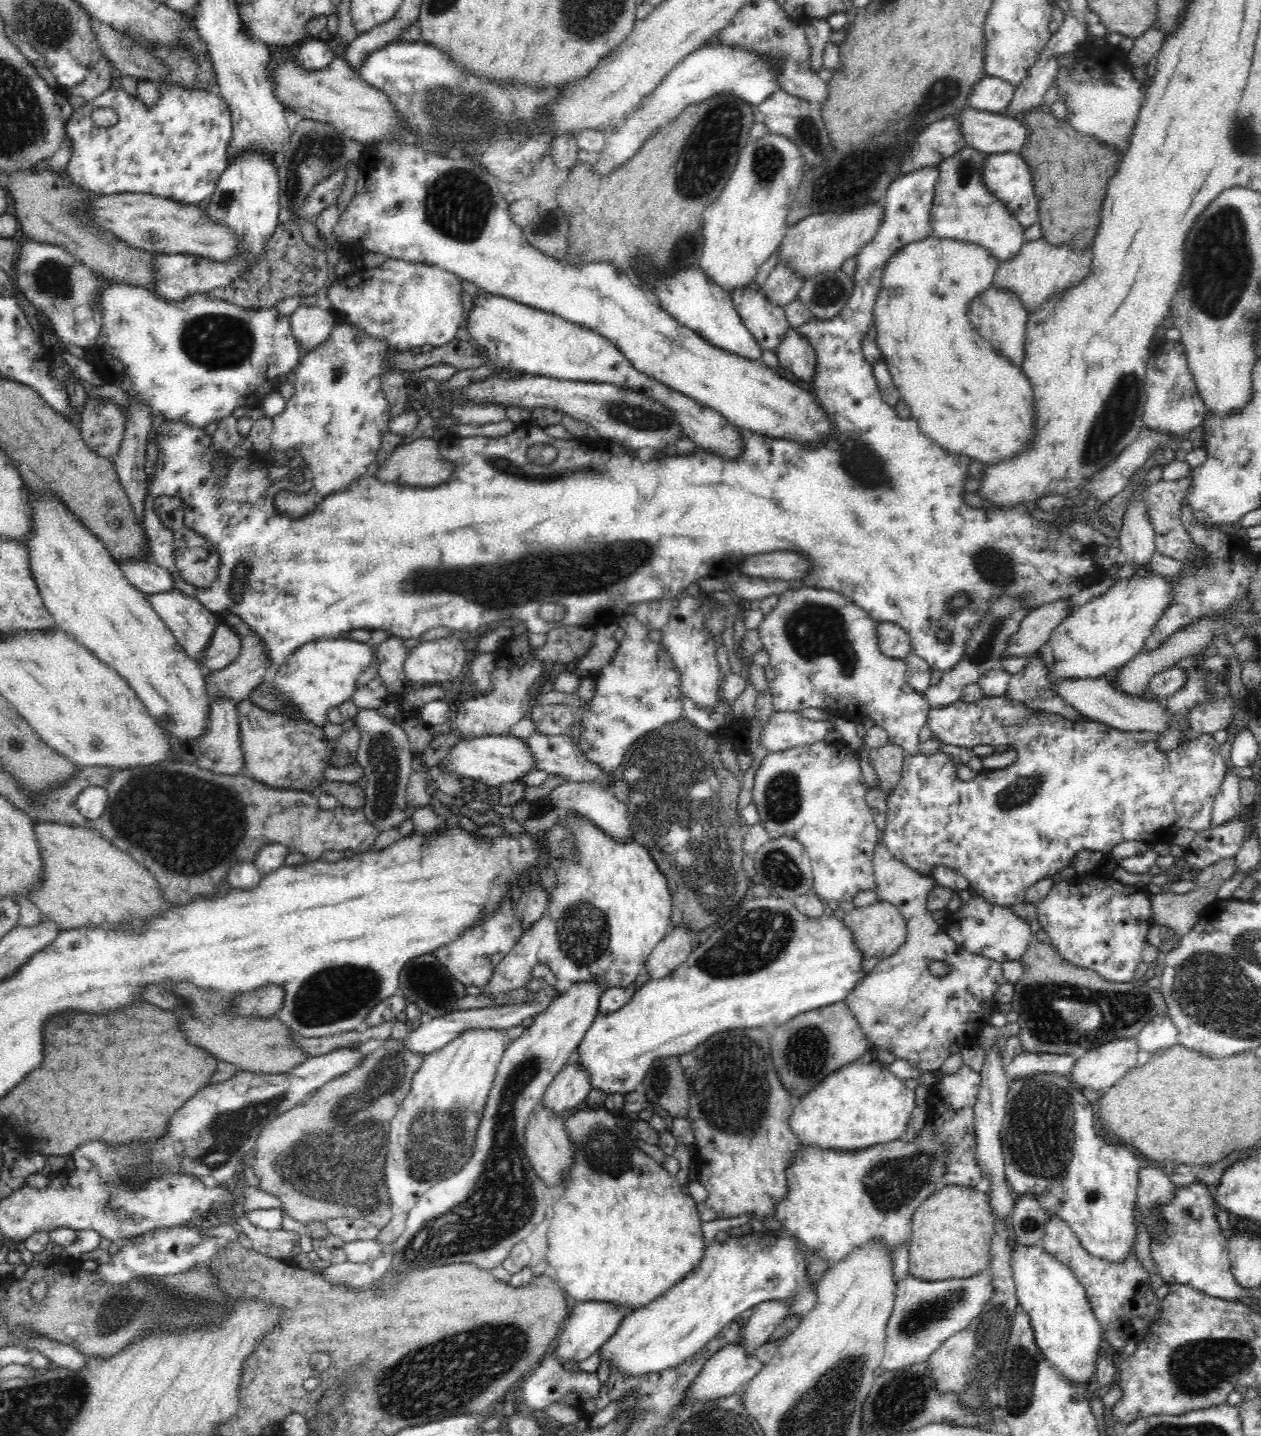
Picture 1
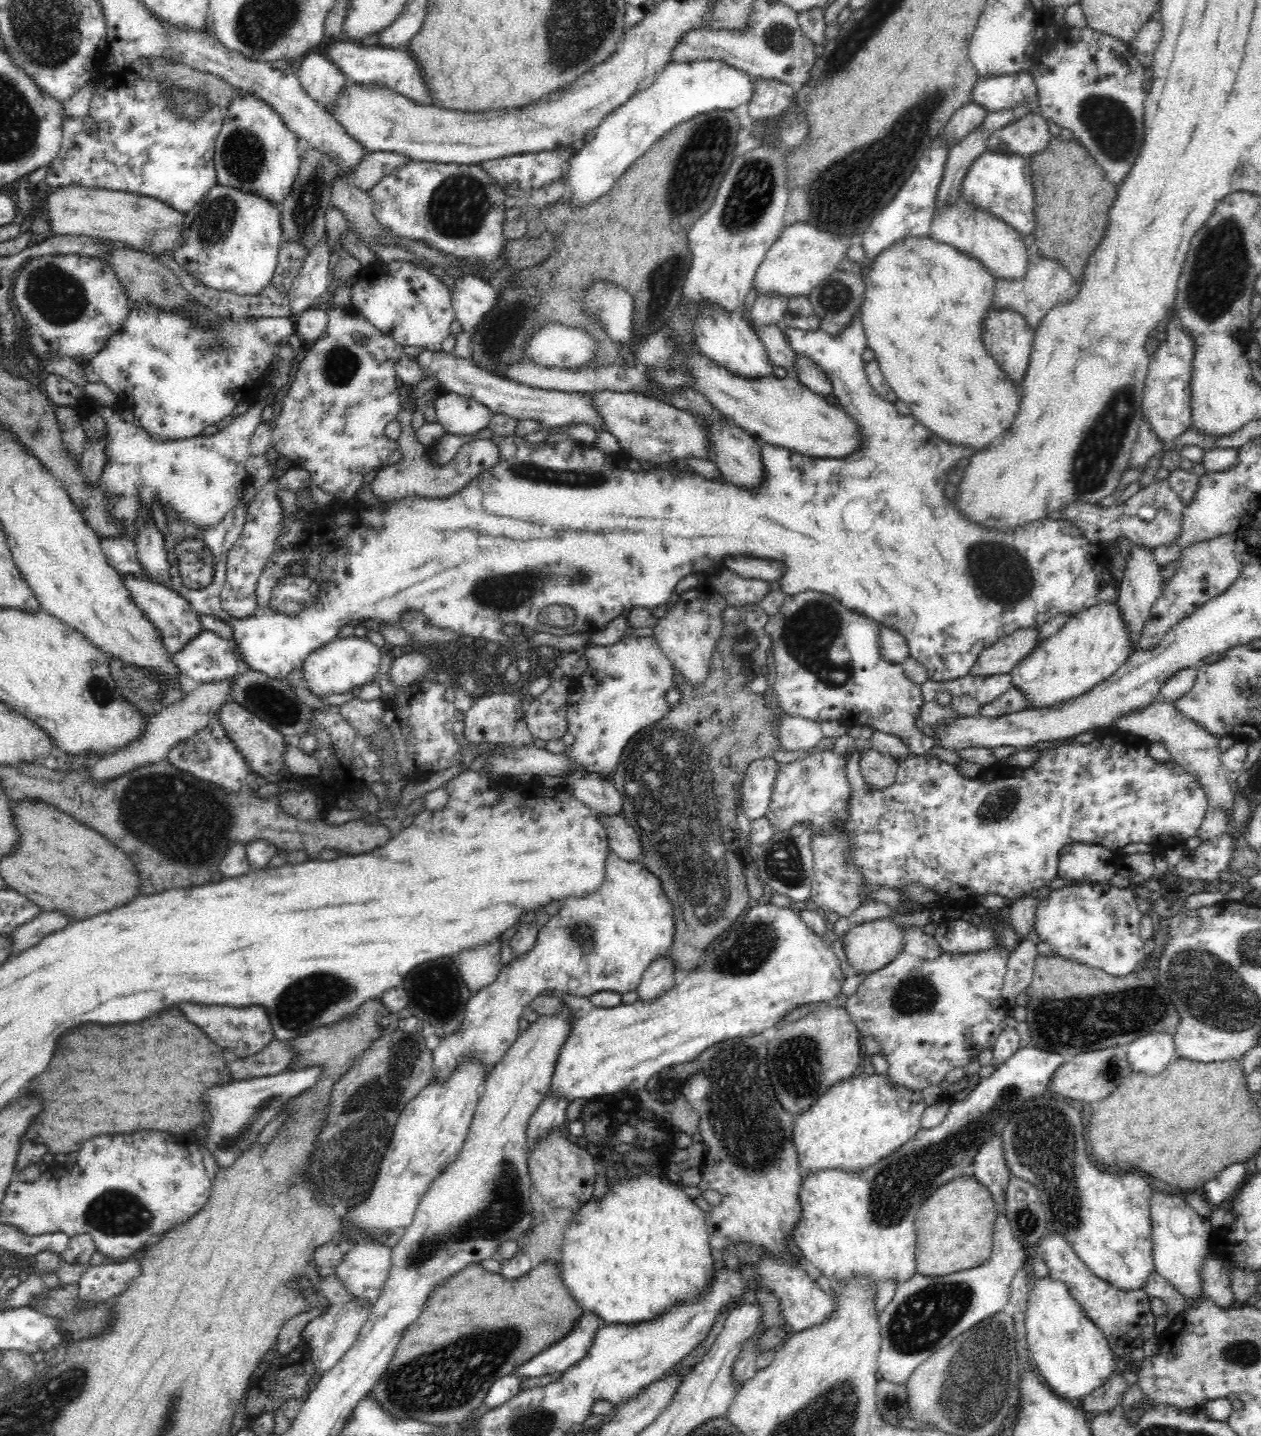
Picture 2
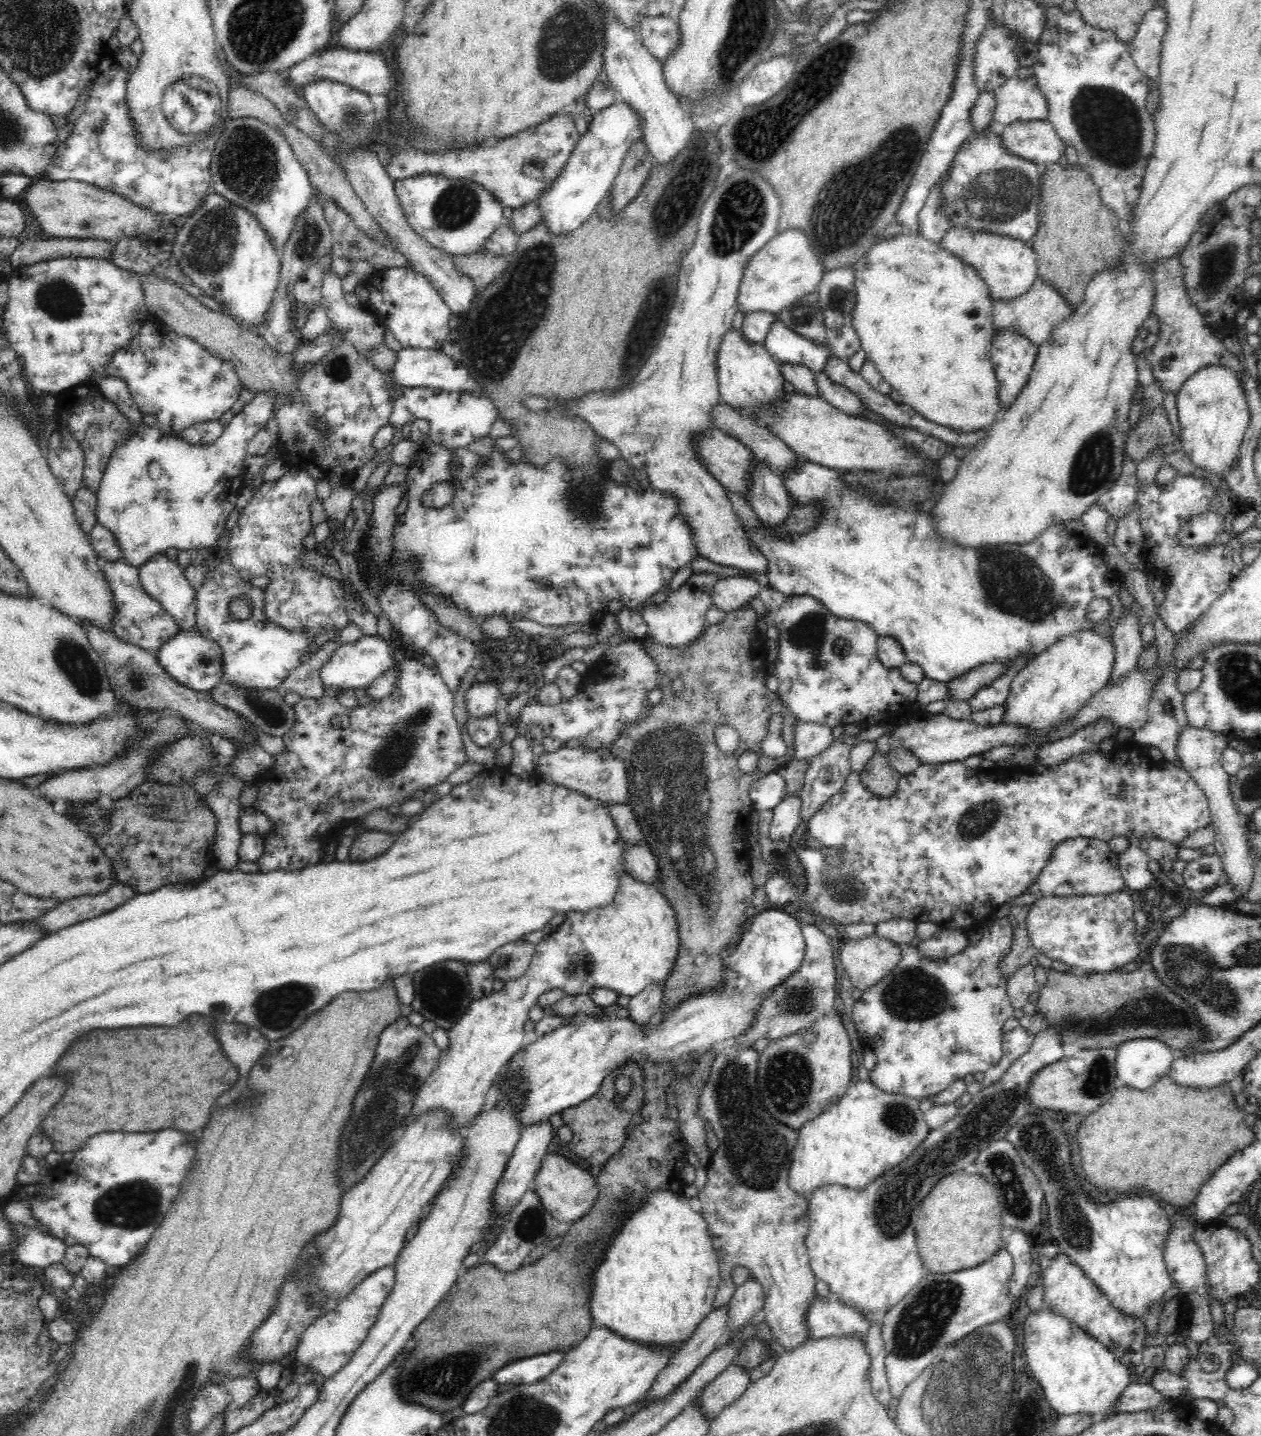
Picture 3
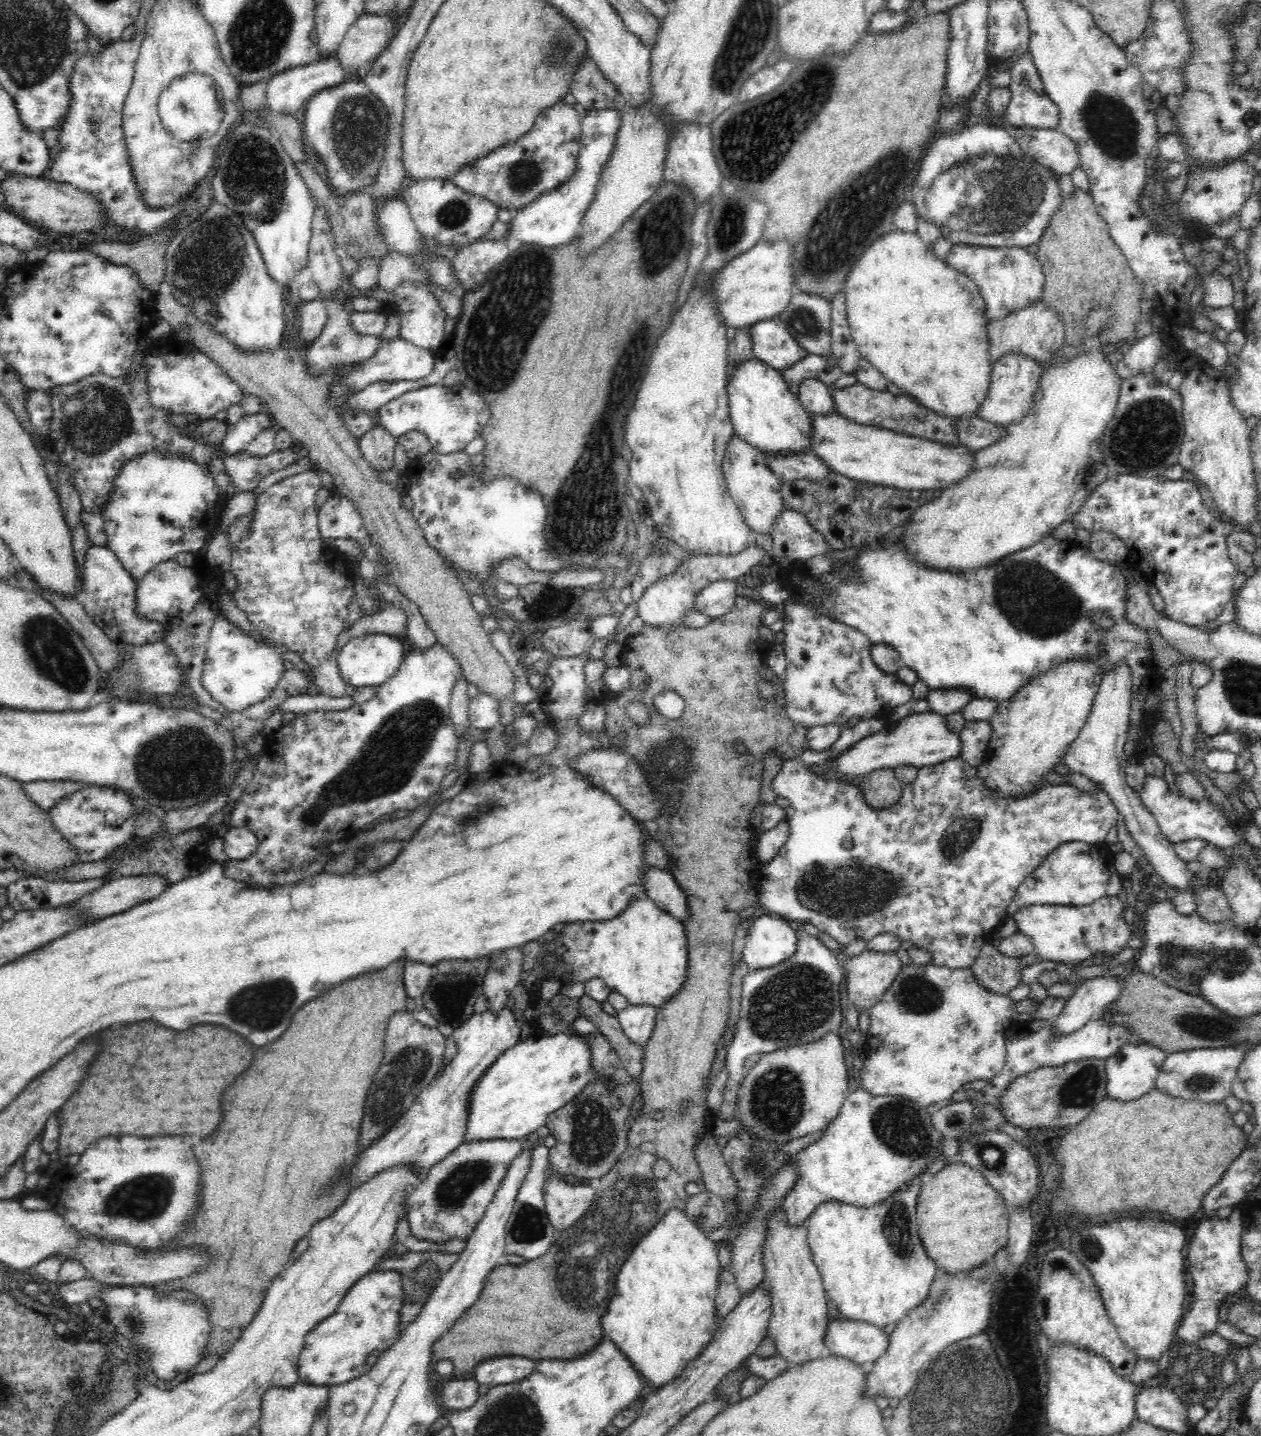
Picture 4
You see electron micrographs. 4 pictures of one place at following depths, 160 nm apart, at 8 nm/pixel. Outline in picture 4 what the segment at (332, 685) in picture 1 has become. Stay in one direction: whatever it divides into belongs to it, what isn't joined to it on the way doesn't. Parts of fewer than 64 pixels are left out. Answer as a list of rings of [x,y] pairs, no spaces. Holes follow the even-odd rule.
[[[366,634],[352,638],[338,650],[338,666],[349,688],[378,687],[398,670],[404,658],[402,643],[392,635]]]

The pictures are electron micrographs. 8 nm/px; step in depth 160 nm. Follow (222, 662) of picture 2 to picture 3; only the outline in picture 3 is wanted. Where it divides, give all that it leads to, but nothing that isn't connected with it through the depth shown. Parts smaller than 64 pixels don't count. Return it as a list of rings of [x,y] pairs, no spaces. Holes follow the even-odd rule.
[[[196,630],[179,632],[154,652],[160,667],[174,679],[174,682],[196,692],[214,688],[222,678],[222,655],[216,643],[208,641]]]

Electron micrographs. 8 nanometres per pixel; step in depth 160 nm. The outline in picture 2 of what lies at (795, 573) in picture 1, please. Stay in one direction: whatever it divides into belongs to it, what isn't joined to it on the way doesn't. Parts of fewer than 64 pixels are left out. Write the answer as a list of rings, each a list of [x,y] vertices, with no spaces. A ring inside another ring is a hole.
[[[729,555],[723,561],[723,568],[747,579],[762,579],[769,583],[784,574],[783,566],[772,560]]]

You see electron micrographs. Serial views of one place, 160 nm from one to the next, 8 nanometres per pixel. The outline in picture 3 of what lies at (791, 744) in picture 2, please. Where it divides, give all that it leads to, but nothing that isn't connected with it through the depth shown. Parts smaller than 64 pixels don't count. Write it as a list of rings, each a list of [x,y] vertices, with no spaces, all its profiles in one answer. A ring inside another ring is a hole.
[[[799,722],[794,729],[793,758],[797,762],[810,762],[812,757],[824,752],[834,739],[832,729],[825,724]]]

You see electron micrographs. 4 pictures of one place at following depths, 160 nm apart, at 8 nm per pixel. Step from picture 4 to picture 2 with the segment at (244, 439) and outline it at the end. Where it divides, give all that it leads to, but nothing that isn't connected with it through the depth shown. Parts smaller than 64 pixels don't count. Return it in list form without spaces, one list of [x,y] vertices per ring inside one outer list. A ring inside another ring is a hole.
[[[291,346],[283,347],[279,354],[277,355],[277,367],[276,372],[273,376],[268,380],[268,384],[270,384],[270,396],[268,396],[268,400],[258,400],[252,404],[249,404],[248,410],[244,412],[244,414],[240,414],[240,416],[233,418],[233,421],[228,426],[219,429],[219,431],[212,436],[202,436],[201,434],[198,436],[194,436],[189,439],[178,439],[178,440],[166,440],[162,438],[157,438],[156,436],[150,434],[147,430],[144,430],[144,427],[140,426],[138,423],[130,423],[126,420],[122,419],[120,410],[116,411],[114,409],[110,409],[109,407],[102,406],[99,402],[95,399],[92,399],[94,403],[96,403],[96,413],[100,415],[100,417],[104,418],[107,425],[107,438],[106,438],[106,447],[104,448],[104,453],[106,453],[106,464],[104,464],[104,468],[102,470],[102,474],[100,475],[98,487],[100,487],[100,491],[108,497],[108,501],[110,501],[110,511],[112,511],[112,517],[116,519],[116,523],[122,527],[122,531],[124,531],[124,535],[130,539],[130,541],[134,542],[135,544],[135,524],[137,518],[140,515],[146,513],[146,517],[150,515],[152,517],[152,508],[153,505],[157,502],[160,505],[160,508],[164,510],[164,515],[166,518],[168,517],[176,517],[176,519],[180,519],[184,525],[190,523],[190,525],[194,525],[195,530],[197,532],[205,531],[210,527],[216,526],[219,522],[222,522],[222,519],[230,512],[241,500],[242,492],[244,489],[251,484],[252,479],[250,478],[249,474],[246,472],[246,461],[250,458],[250,449],[249,444],[251,441],[251,436],[254,434],[254,431],[263,423],[262,414],[266,407],[270,406],[269,398],[274,397],[277,400],[280,399],[281,395],[286,391],[288,388],[289,381],[292,380],[292,376],[294,376],[294,370],[296,366],[299,364],[300,360],[304,356],[304,351],[302,349],[299,350],[298,354],[295,354],[295,350],[291,348]]]

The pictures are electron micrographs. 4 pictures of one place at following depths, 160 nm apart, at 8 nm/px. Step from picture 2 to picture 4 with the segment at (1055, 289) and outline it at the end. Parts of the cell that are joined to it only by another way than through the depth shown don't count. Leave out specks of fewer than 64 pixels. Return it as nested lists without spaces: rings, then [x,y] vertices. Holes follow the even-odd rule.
[[[1038,302],[1001,320],[989,322],[987,338],[989,341],[987,352],[992,365],[1008,354],[1022,354],[1041,364],[1050,360],[1066,344],[1063,321],[1052,310],[1048,310],[1043,302]]]

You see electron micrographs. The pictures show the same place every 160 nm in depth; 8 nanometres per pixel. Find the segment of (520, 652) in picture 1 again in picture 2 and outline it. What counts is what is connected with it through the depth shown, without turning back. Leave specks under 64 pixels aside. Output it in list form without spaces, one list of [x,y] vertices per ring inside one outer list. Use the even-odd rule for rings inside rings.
[[[496,692],[492,696],[477,698],[463,715],[464,736],[468,742],[473,742],[476,745],[482,744],[482,742],[490,742],[492,744],[502,742],[502,744],[510,747],[510,749],[534,745],[535,738],[528,731],[524,720],[522,720],[524,710],[518,701],[517,695],[506,694],[505,696],[501,696]]]

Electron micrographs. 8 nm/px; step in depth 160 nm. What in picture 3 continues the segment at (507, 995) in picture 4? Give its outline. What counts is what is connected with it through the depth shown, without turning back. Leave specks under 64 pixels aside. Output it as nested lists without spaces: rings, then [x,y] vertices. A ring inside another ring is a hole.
[[[523,939],[497,948],[486,960],[492,967],[495,986],[502,986],[523,975],[530,964],[534,950],[535,946]]]

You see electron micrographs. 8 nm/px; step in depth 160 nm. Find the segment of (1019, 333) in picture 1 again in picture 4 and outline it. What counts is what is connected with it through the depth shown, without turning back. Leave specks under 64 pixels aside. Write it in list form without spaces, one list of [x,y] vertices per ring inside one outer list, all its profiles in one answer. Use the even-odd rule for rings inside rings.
[[[1008,354],[997,360],[991,367],[988,391],[974,417],[1004,428],[1018,424],[1032,410],[1034,395],[1040,386],[1043,371],[1040,364],[1022,354]]]

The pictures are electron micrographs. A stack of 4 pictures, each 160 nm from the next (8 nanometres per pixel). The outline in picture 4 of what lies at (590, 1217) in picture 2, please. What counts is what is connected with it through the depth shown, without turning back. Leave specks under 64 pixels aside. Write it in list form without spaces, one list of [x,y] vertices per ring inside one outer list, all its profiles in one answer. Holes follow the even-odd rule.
[[[671,1208],[638,1242],[616,1280],[616,1294],[602,1318],[604,1336],[626,1355],[631,1366],[639,1373],[644,1388],[660,1390],[672,1384],[712,1340],[718,1328],[716,1298],[720,1275],[717,1246],[696,1227],[682,1211]]]

